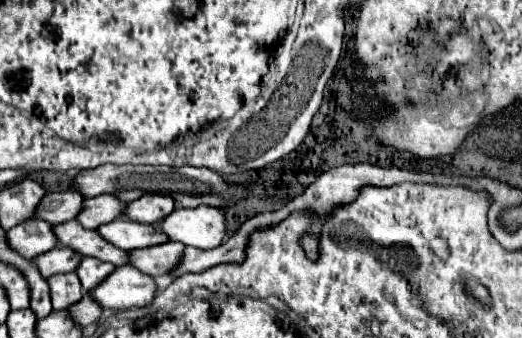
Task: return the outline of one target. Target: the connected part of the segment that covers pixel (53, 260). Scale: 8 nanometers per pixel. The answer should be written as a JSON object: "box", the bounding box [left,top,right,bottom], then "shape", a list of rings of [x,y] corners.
{"box":[35,247,83,279],"shape":[[[55,247],[43,255],[39,255],[35,259],[41,275],[45,279],[49,279],[55,273],[69,273],[75,271],[75,267],[79,267],[83,255],[79,255],[77,251],[71,251],[71,247]]]}

